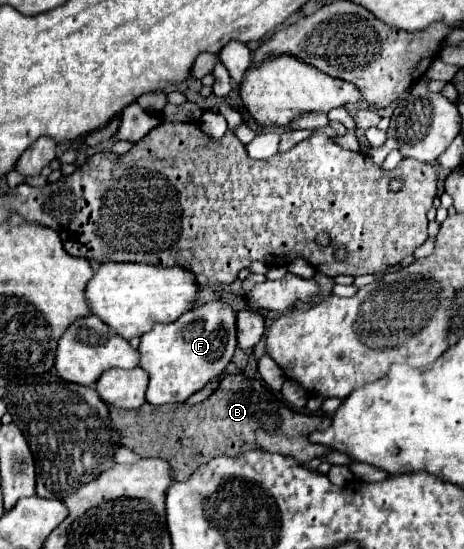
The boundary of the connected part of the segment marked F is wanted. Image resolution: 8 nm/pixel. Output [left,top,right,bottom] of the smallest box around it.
[138,300,236,406]

